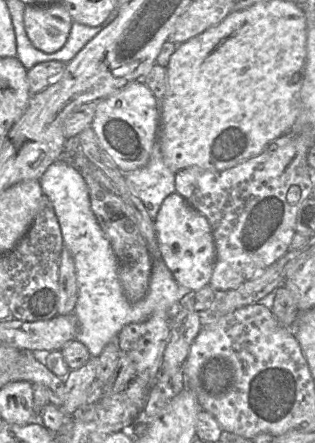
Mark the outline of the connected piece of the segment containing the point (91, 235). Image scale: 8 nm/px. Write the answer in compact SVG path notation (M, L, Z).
M58 159L51 164L39 179L42 192L54 206L54 210L60 225L64 246L73 257L77 279L77 302L74 314L77 320L78 330L75 339L83 343L91 357L98 358L104 347L111 341L116 340L121 329L130 323L145 321L155 310L176 309L180 299L187 294L188 288L179 285L173 273L168 269L160 255L156 255L148 247L152 258L152 269L149 287L146 296L138 301L131 302L124 293L118 275L118 262L112 249L111 243L99 226L90 206L90 197L87 184L80 171L69 160Z

